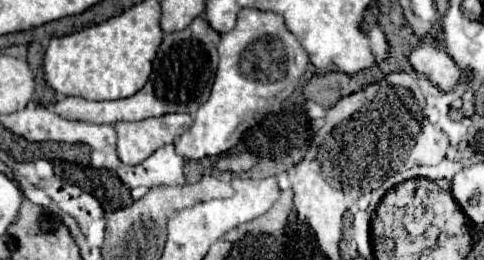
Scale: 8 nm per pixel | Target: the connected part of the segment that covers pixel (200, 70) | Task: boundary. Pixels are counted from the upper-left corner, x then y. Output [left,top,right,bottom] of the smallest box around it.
[52,18,220,124]

